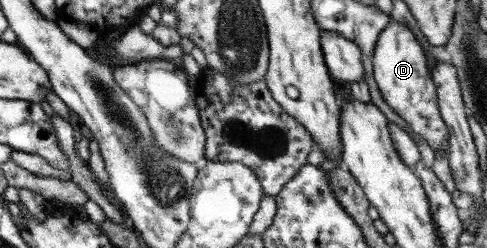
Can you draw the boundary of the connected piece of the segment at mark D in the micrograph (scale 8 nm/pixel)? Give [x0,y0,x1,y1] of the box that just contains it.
[373,19,448,158]

